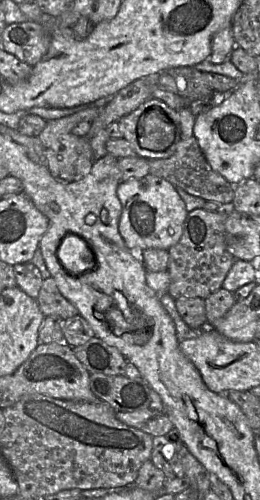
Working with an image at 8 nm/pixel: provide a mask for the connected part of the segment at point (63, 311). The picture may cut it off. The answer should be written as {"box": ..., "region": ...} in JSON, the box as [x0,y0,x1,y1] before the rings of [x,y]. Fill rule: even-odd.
{"box":[37,277,79,320],"region":[[[53,277],[43,280],[37,302],[45,316],[55,315],[65,320],[79,314],[77,307],[62,295]]]}

